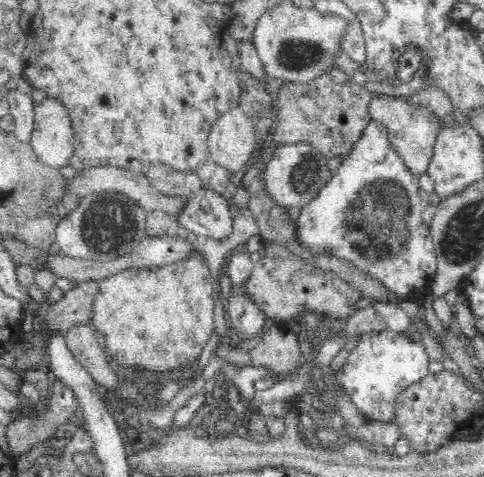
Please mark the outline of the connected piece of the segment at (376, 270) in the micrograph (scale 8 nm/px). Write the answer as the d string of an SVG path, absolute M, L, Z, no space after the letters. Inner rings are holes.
M372 119L364 129L361 139L357 143L354 143L353 149L346 154L344 161L338 168L338 172L330 176L330 180L316 192L314 198L312 198L306 206L301 207L300 216L294 221L294 237L298 239L298 243L300 243L304 249L312 252L312 254L328 254L338 259L342 258L342 261L348 260L348 262L352 262L360 272L364 272L367 277L372 276L374 280L382 282L390 292L394 292L394 294L398 294L398 296L404 296L404 298L408 298L410 301L420 303L424 296L431 290L431 282L437 269L437 252L434 248L434 241L431 240L429 227L424 225L421 220L421 214L428 205L429 199L427 198L428 194L418 185L418 179L419 175L410 172L410 170L402 164L402 159L398 157L398 153L392 149L386 126Z

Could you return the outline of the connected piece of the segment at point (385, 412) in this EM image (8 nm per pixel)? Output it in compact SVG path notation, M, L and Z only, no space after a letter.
M389 329L380 333L363 334L356 348L347 356L347 361L334 374L334 378L327 374L327 369L319 370L320 400L325 398L323 404L326 404L327 410L330 414L337 415L338 407L335 406L333 397L338 392L346 392L346 396L370 422L394 421L397 416L398 395L428 374L429 361L425 346L416 337L410 340Z

